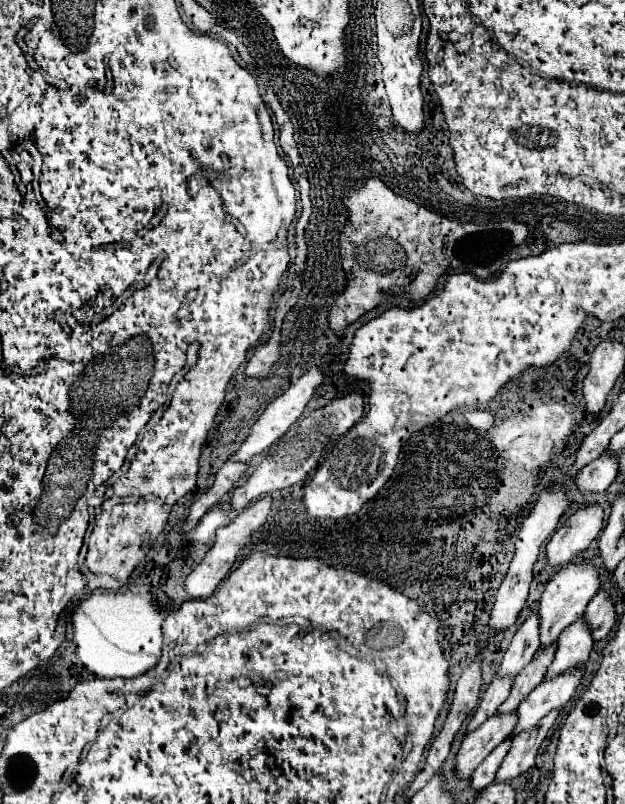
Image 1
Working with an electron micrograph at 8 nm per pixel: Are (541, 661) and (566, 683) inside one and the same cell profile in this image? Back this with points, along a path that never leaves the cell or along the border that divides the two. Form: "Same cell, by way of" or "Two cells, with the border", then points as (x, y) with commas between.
Two cells, with the border (516, 711), (521, 702), (544, 681)

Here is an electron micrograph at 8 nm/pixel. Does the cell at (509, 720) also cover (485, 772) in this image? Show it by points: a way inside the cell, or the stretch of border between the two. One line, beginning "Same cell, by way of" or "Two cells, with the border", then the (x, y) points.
Two cells, with the border (471, 779), (475, 768), (503, 740), (507, 739)

